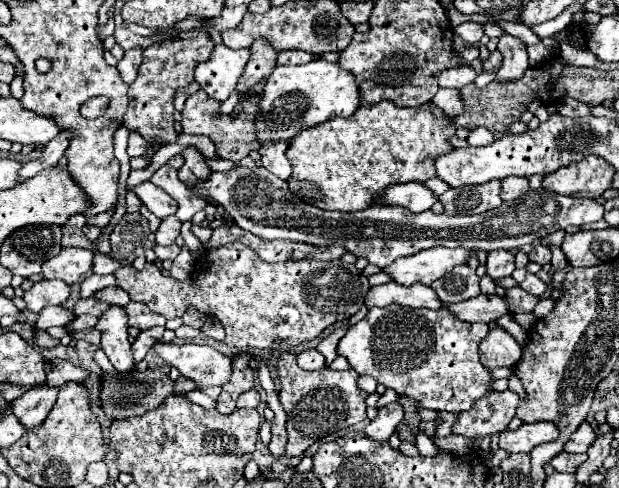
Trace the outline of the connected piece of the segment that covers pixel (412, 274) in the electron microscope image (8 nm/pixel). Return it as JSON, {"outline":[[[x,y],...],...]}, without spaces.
{"outline":[[[430,248],[428,252],[418,252],[416,256],[404,256],[388,268],[382,268],[396,284],[432,284],[440,276],[452,272],[454,266],[464,264],[468,254],[478,254],[476,250],[466,248]]]}

